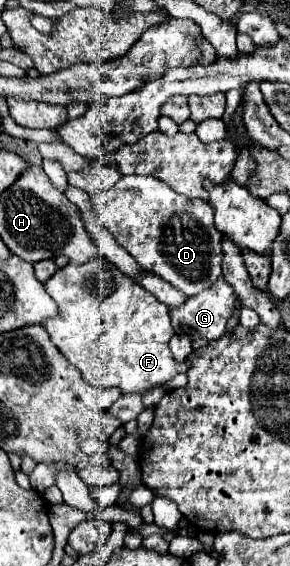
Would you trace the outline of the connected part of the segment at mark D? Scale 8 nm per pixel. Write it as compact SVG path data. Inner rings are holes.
M127 175L109 191L91 197L97 221L113 235L141 269L159 275L193 297L209 289L221 275L221 233L213 225L213 209L199 199L185 199L153 177Z

